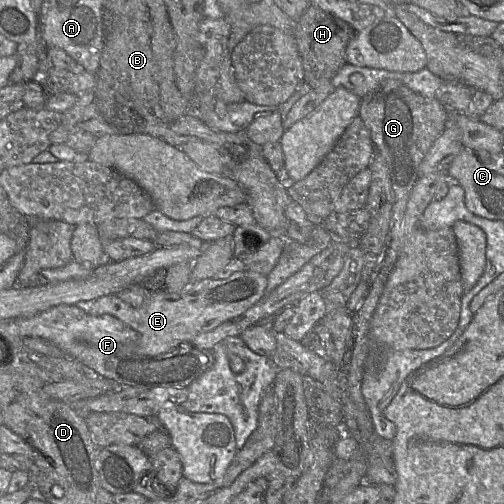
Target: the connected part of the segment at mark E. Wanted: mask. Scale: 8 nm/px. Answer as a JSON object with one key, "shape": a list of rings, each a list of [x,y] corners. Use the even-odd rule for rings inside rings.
{"shape":[[[245,270],[224,279],[207,278],[191,283],[178,293],[165,290],[147,293],[145,302],[138,308],[124,302],[116,294],[98,298],[83,308],[93,316],[114,316],[138,332],[140,338],[134,346],[134,352],[158,355],[169,352],[182,342],[192,342],[197,335],[238,318],[265,297],[267,284],[266,275]]]}

